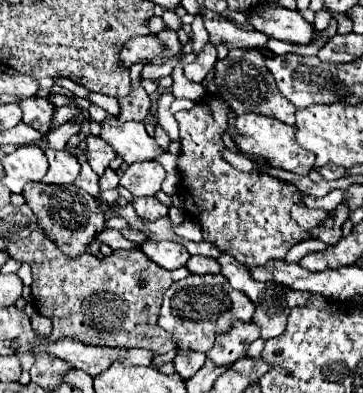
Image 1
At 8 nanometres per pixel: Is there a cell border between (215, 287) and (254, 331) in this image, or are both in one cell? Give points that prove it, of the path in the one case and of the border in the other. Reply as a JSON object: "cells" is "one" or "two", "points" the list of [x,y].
{"cells":"two","points":[[206,353],[208,353],[215,346],[216,338],[219,335],[225,334],[226,332],[229,332],[232,329],[234,322],[252,322]]}

